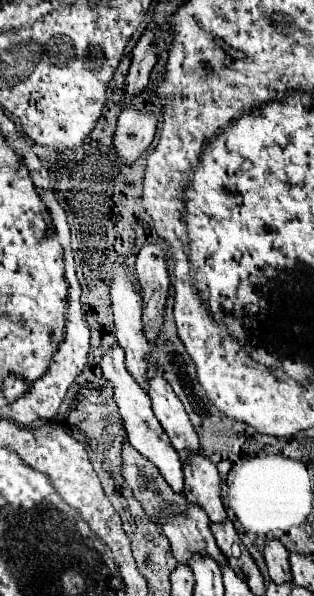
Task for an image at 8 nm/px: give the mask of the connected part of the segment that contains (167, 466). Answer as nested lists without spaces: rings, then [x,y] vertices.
[[[119,344],[111,346],[109,352],[103,354],[101,358],[101,372],[113,386],[113,400],[119,408],[119,414],[125,422],[125,430],[129,434],[131,446],[141,452],[145,458],[149,458],[161,472],[161,476],[167,480],[167,484],[173,488],[173,492],[183,492],[183,470],[179,462],[177,450],[169,444],[169,436],[165,436],[165,430],[161,428],[159,420],[155,418],[151,410],[151,400],[149,396],[137,386],[137,382],[131,378],[131,374],[125,368],[125,358],[123,358],[123,348]]]

